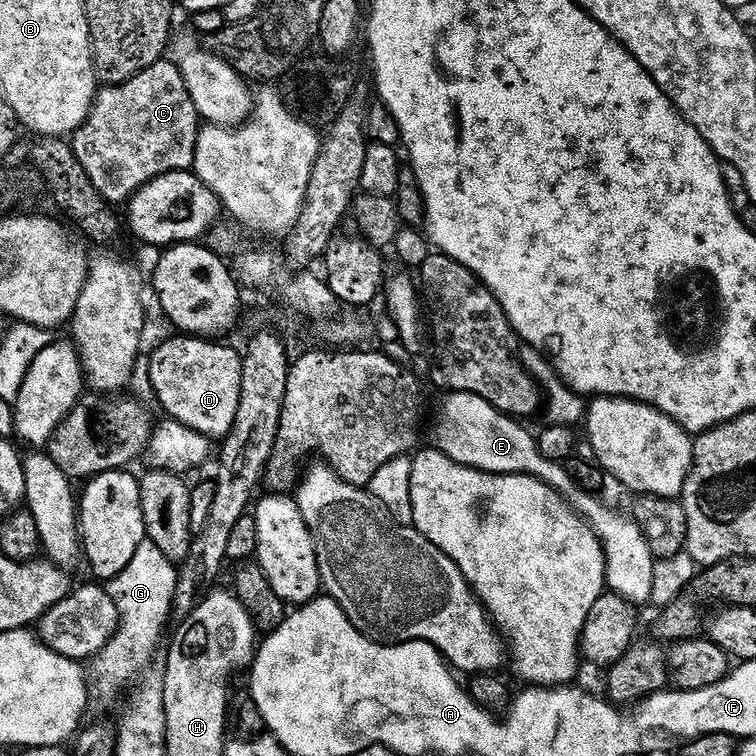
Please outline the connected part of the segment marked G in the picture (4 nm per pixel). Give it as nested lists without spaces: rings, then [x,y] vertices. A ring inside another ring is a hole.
[[[145,538],[142,546],[138,546],[138,554],[130,558],[130,566],[107,581],[107,590],[120,611],[120,627],[113,639],[94,657],[96,676],[100,679],[102,691],[116,692],[126,687],[151,666],[160,648],[164,627],[174,612],[168,606],[168,596],[178,596],[172,590],[172,580],[178,576],[176,568],[177,565],[168,560],[162,550],[158,550],[153,540]]]

